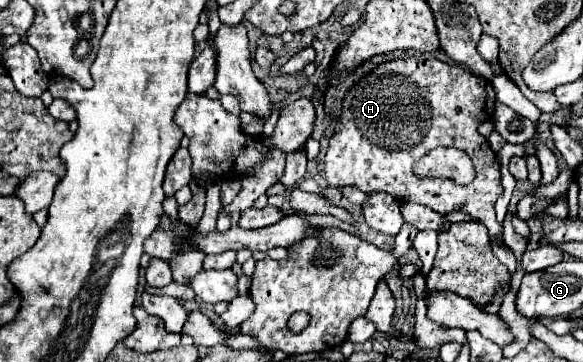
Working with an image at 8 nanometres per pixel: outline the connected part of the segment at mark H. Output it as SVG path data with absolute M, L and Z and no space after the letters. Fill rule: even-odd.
M413 55L389 61L353 85L343 99L343 111L335 135L329 139L329 149L325 155L325 175L327 181L337 187L357 187L363 193L389 193L397 201L421 203L439 211L443 215L461 211L471 215L489 229L491 237L501 237L501 225L495 219L495 201L503 193L501 173L497 155L491 151L489 141L479 133L479 125L489 121L495 111L495 91L493 85L465 67L449 65L435 59L433 55ZM435 147L455 147L465 151L475 167L475 179L469 185L457 185L451 179L433 179L419 177L413 171L413 165Z

